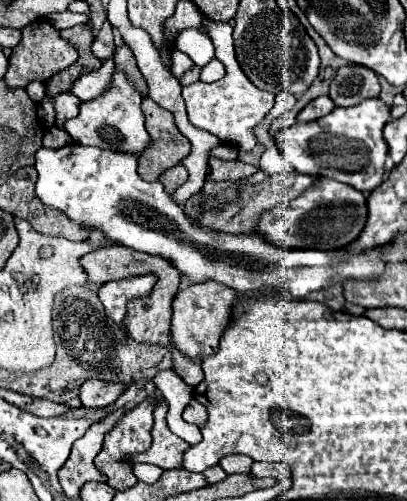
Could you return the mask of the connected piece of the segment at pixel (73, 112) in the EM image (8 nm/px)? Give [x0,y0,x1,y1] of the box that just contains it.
[51,94,81,128]

